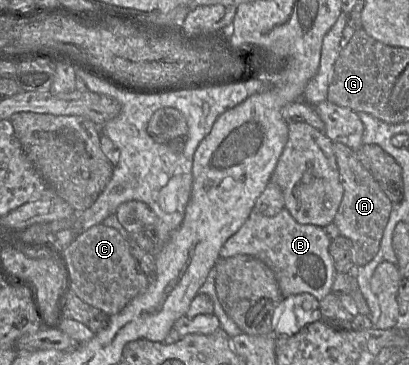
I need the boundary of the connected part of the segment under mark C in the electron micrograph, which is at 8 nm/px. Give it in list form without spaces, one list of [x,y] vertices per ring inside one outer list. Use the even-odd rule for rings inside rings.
[[[103,223],[78,235],[62,254],[71,277],[72,292],[83,302],[100,309],[108,316],[121,312],[148,288],[151,280],[132,256],[127,234]]]

